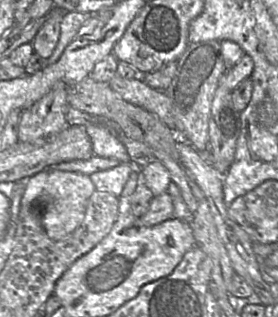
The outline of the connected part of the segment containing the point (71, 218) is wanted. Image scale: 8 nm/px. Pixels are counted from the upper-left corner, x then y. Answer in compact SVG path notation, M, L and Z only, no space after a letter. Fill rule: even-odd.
M58 169L43 170L25 181L21 207L35 207L42 213L42 225L54 241L69 237L82 223L87 204L96 188L89 175Z

